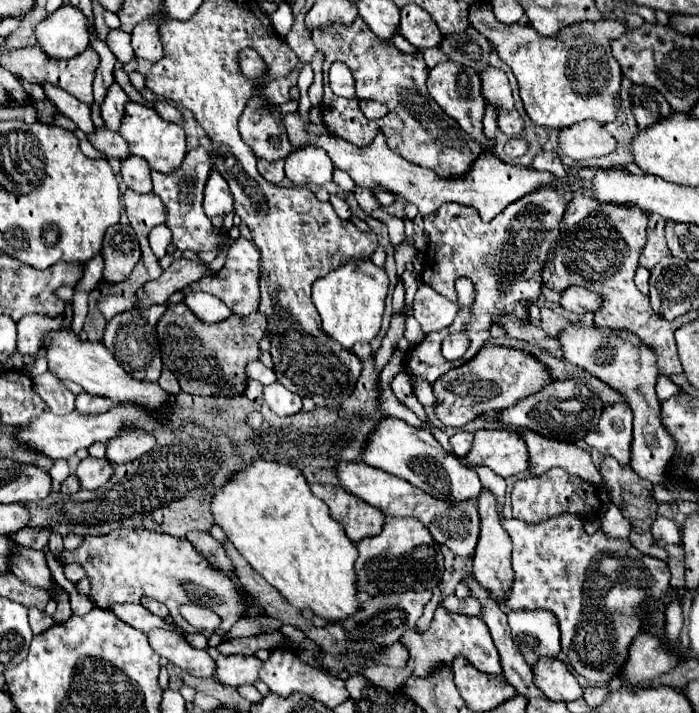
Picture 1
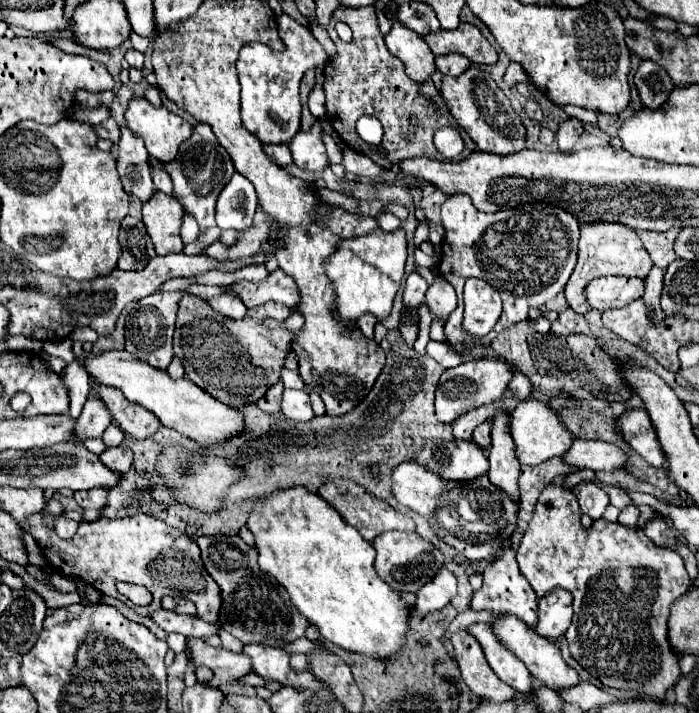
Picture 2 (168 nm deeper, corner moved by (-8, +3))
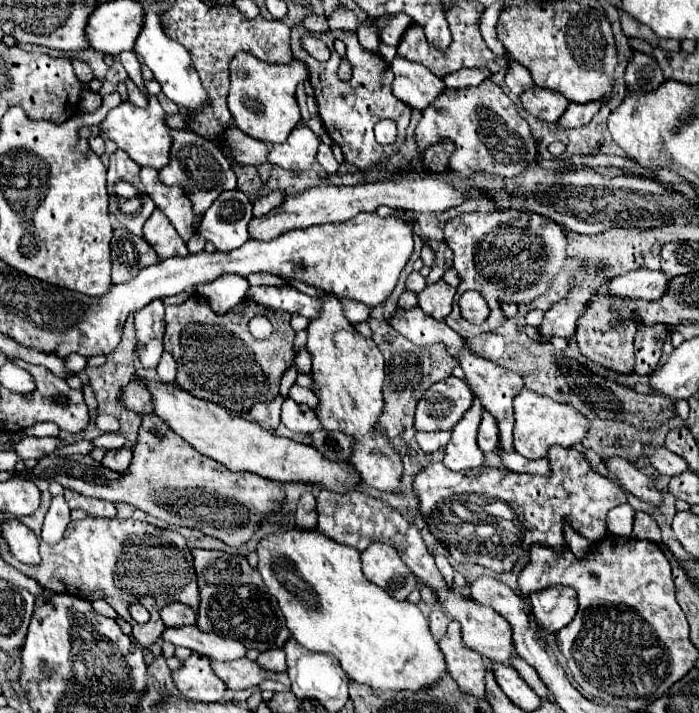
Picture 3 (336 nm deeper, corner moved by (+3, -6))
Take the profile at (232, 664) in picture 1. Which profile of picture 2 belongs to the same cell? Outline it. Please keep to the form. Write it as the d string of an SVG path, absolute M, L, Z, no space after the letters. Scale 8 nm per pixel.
M246 644L244 654L252 658L254 672L262 678L276 680L282 686L296 686L296 688L327 689L326 686L316 684L309 664L303 671L290 668L290 654L284 648L260 646L260 644Z

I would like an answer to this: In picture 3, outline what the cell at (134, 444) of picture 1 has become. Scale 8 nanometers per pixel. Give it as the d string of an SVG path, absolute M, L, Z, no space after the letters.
M129 383L127 387L123 387L123 393L119 395L119 403L139 415L149 415L153 411L151 407L151 397L147 393L147 389L139 387L139 383Z

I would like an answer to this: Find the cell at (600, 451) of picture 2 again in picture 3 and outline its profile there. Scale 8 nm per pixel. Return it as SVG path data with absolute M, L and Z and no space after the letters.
M607 457L605 459L607 471L621 483L621 487L639 499L651 503L651 505L661 505L661 493L657 491L653 479L639 471L633 463L629 463L623 457Z

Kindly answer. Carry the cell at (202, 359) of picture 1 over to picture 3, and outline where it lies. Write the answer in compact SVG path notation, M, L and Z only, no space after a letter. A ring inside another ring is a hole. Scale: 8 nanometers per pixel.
M199 295L181 305L165 307L163 345L177 361L175 385L197 399L223 405L231 413L245 415L255 403L271 401L279 395L279 381L293 363L295 331L289 325L289 313L269 311L265 307L241 301L225 315L217 315ZM255 315L265 315L273 323L273 333L265 341L251 337L247 323Z

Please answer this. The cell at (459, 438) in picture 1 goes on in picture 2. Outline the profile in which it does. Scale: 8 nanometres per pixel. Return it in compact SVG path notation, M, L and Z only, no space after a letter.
M486 420L484 424L480 424L480 426L476 426L476 430L474 430L474 434L472 434L472 440L476 442L476 444L480 444L484 450L488 450L490 448L490 430L492 430L492 422L490 420Z

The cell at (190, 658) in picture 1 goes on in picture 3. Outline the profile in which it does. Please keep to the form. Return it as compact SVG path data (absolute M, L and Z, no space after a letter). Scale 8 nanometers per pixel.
M247 659L225 661L225 663L211 661L211 669L227 685L227 689L233 689L233 691L255 687L263 679L275 679L275 681L281 681L283 685L289 687L287 673L269 673L267 669L261 669L257 663L247 661Z

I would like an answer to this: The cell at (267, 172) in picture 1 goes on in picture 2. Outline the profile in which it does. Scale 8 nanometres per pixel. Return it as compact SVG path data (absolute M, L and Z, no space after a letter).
M264 144L264 152L278 166L292 164L292 152L290 152L290 148L286 144Z

